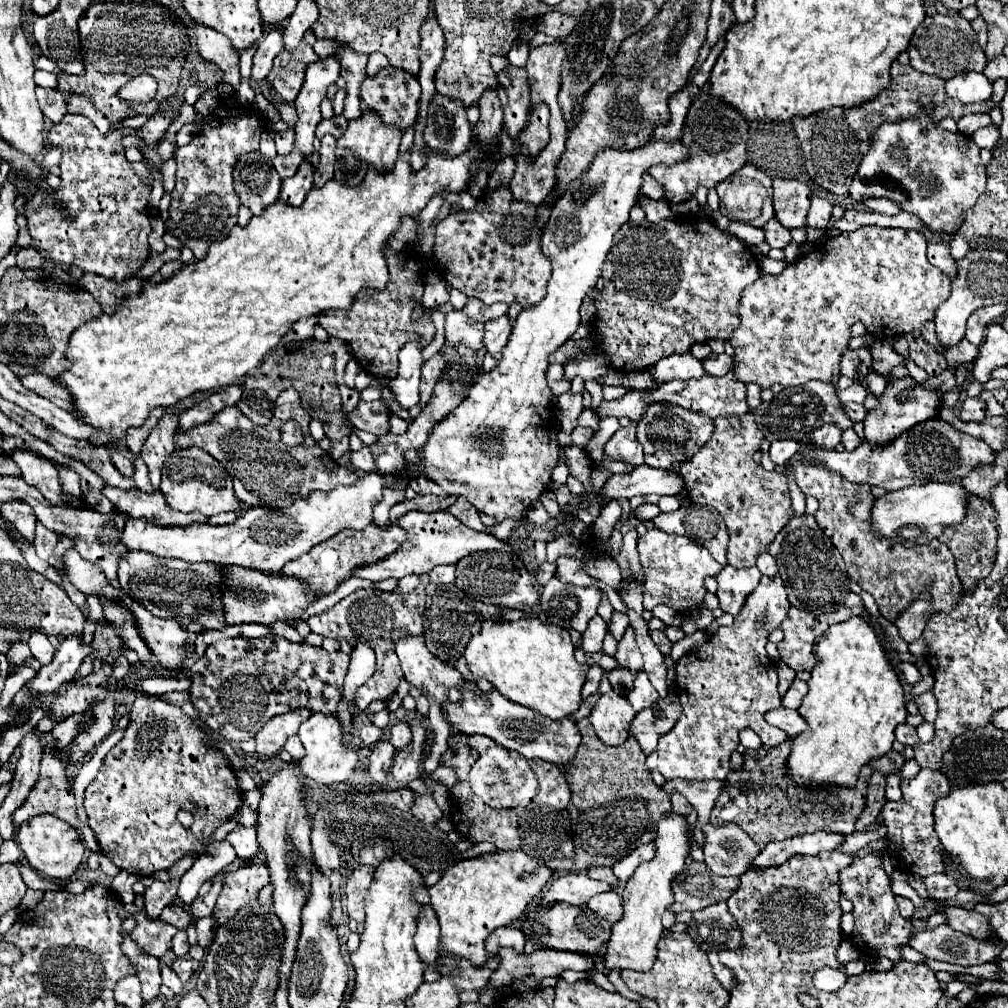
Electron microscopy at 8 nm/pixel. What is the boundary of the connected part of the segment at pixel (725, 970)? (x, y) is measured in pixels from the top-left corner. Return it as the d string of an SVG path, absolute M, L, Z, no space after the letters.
M711 951L709 953L709 963L711 963L711 969L713 969L715 979L719 979L719 983L725 987L725 991L731 993L731 989L735 987L735 975L733 975L733 971L719 961L717 951Z

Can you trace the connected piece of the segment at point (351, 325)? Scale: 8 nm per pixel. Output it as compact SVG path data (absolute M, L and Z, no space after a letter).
M385 245L383 255L385 255L387 265L389 265L389 283L387 283L387 287L383 291L361 289L349 309L345 309L345 311L331 311L329 309L329 311L321 313L319 315L319 325L331 337L339 337L339 339L343 339L351 347L355 359L359 361L359 365L361 365L361 369L365 373L369 373L375 379L393 379L397 375L397 355L399 355L401 347L407 341L417 341L419 345L427 347L433 341L433 337L435 337L435 325L431 321L431 311L429 309L425 309L425 313L419 319L413 319L413 311L417 307L423 307L421 305L421 295L423 295L423 289L425 289L425 279L421 281L419 271L415 269L413 257L411 257L411 255L419 255L415 251L415 247L405 247L403 251L395 251L391 245Z

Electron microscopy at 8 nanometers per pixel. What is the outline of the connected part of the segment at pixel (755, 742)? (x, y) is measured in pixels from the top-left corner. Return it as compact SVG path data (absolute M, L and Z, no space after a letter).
M749 729L741 731L741 745L743 745L745 749L761 749L761 747L763 747L761 739L759 739L753 731L749 731Z

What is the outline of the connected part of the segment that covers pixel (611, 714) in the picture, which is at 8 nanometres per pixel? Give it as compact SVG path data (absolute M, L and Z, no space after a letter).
M609 691L603 693L589 715L589 721L597 733L597 737L605 745L623 745L627 741L629 725L635 719L635 711L625 701L623 695Z

